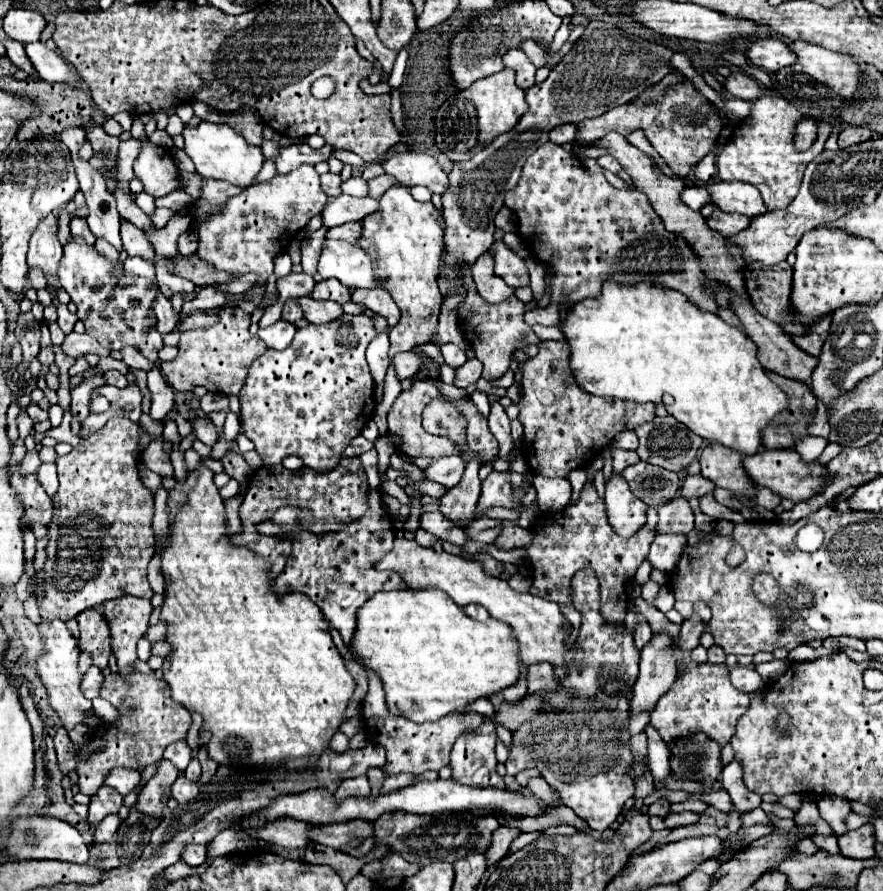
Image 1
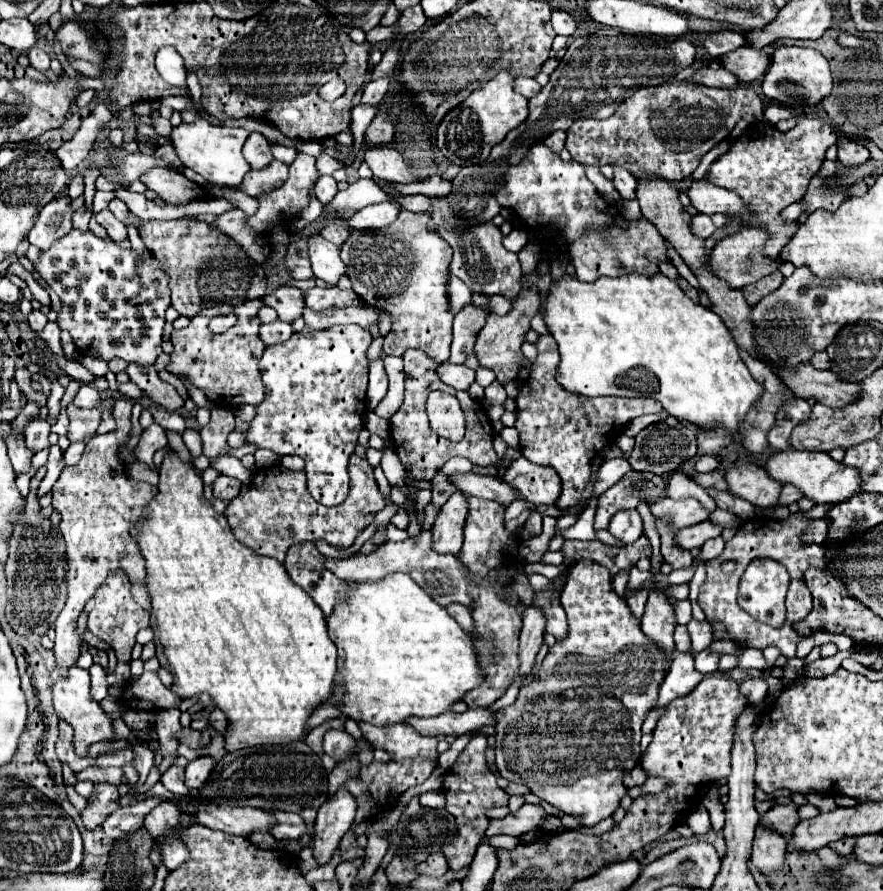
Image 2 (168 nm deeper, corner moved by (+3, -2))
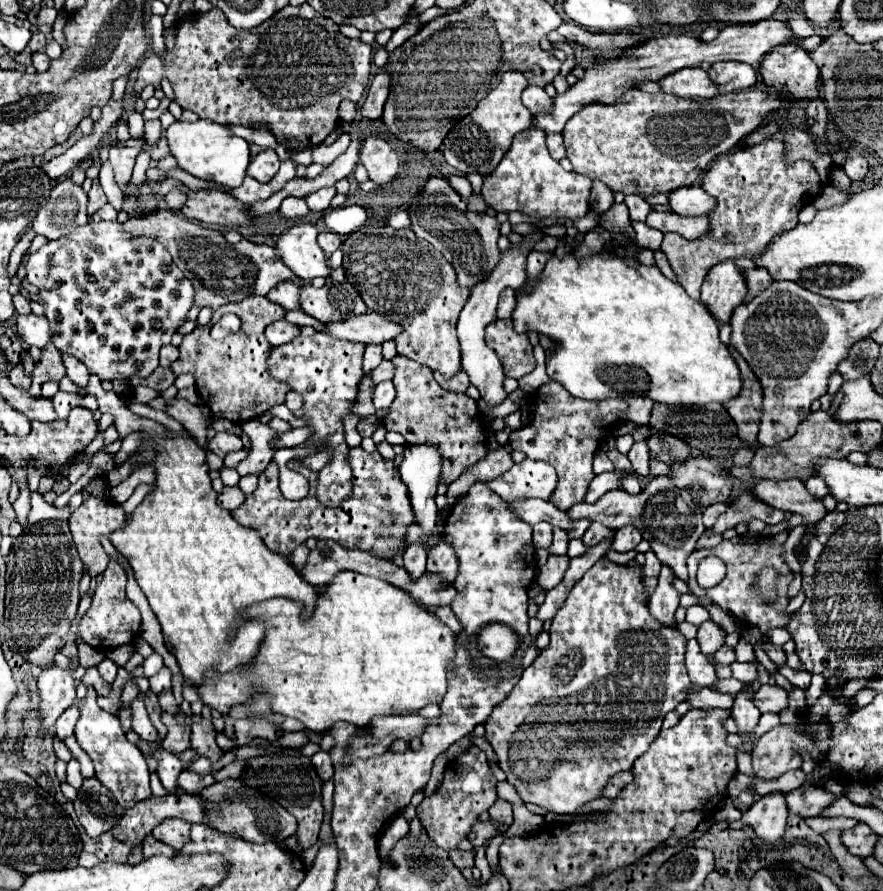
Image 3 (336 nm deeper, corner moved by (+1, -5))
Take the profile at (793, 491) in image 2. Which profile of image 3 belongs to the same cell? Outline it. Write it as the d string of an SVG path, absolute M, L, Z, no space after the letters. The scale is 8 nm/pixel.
M813 476L813 478L805 480L805 488L807 488L807 492L809 492L809 494L813 494L815 498L823 498L823 496L827 494L827 486L825 486L825 484L823 484L823 480L819 480L817 476Z

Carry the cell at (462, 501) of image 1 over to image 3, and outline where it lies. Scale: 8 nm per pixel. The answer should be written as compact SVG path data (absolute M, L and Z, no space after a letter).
M441 538L441 542L435 544L429 550L427 570L439 572L443 576L443 580L447 580L447 584L455 582L455 576L457 576L457 554L455 554L453 546L445 538Z

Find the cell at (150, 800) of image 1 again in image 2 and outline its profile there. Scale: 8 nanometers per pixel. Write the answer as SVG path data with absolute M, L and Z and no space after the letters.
M163 801L145 817L145 829L151 833L151 837L173 835L179 825L179 819L181 811L177 809L177 805Z

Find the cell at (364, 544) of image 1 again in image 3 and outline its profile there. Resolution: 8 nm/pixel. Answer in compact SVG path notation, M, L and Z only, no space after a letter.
M301 544L301 546L297 546L295 550L293 550L293 554L289 556L289 562L293 564L293 568L301 574L301 570L303 570L303 566L307 564L307 556L309 556L309 548L305 546L305 544Z

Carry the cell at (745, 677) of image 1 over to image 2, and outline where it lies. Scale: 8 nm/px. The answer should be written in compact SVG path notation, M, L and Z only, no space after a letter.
M761 677L745 679L745 681L739 683L739 689L753 705L759 705L765 699L765 695L767 695L767 681L761 679Z

